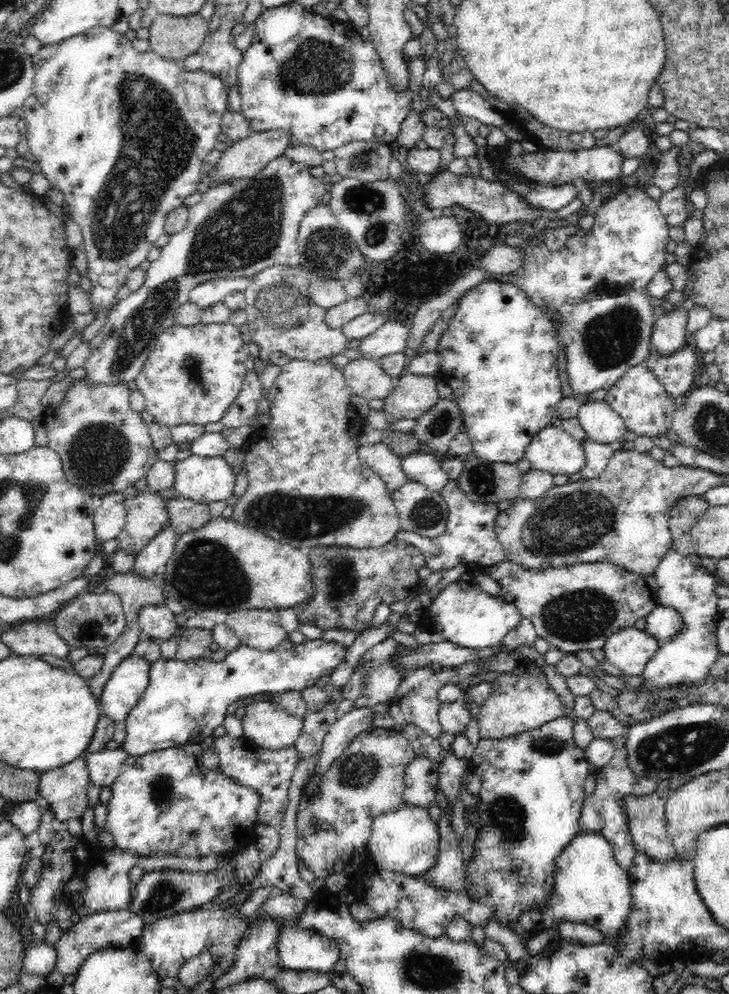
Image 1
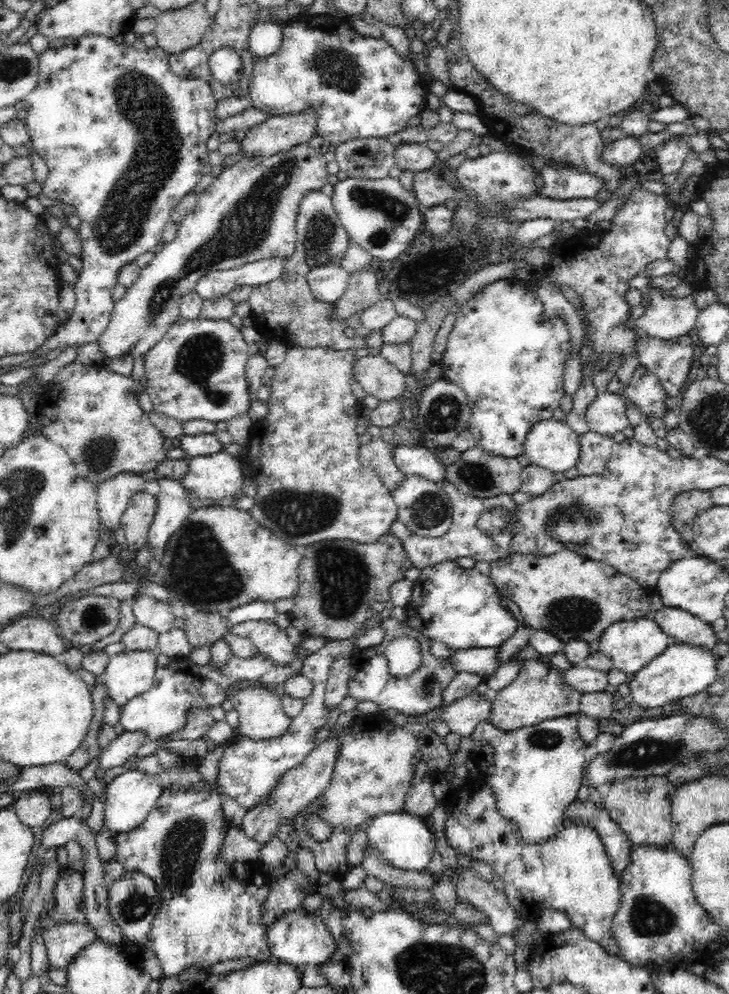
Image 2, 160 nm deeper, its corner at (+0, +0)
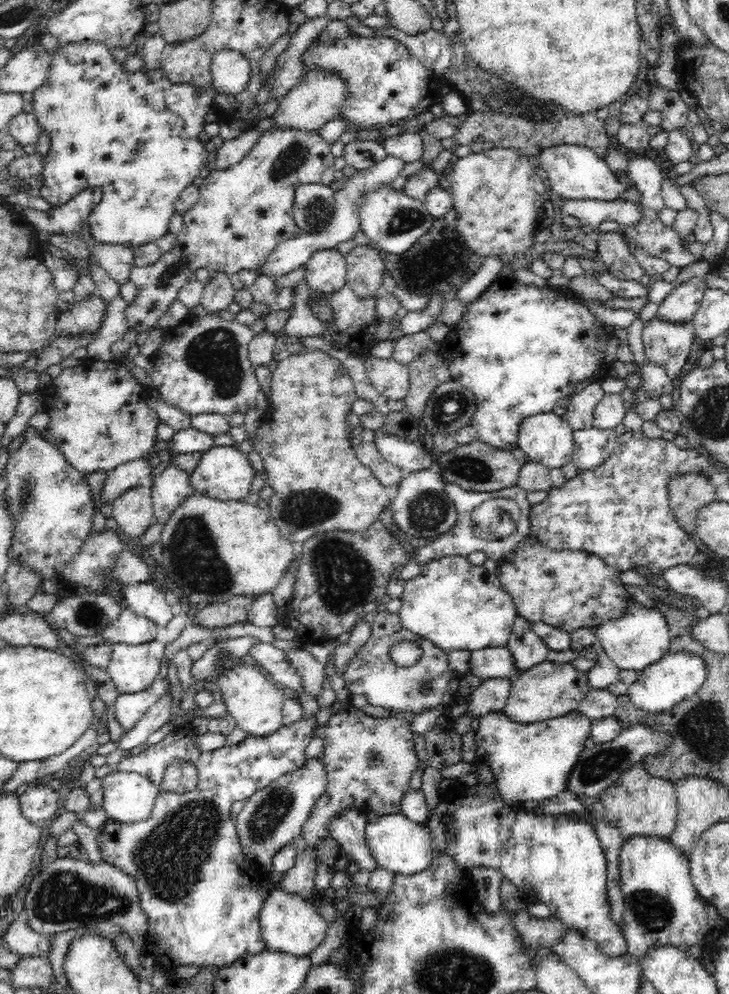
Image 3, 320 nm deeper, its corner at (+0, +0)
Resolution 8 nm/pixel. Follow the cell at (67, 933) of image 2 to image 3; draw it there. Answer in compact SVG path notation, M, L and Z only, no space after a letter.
M25 913L8 926L2 936L4 944L9 950L20 956L47 956L50 940L54 939L52 934L40 934L28 924Z

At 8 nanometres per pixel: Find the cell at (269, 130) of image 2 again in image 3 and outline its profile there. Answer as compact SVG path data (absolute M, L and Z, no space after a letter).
M316 69L314 72L303 73L296 86L293 86L286 96L283 96L280 106L272 114L275 120L274 130L320 130L326 122L336 118L340 105L348 98L348 85L336 73Z

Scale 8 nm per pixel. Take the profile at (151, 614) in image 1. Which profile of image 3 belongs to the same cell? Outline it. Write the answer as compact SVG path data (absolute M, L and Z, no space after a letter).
M148 580L126 586L123 604L134 611L138 617L148 618L150 622L166 627L175 615L176 609L168 605L164 596L165 591Z

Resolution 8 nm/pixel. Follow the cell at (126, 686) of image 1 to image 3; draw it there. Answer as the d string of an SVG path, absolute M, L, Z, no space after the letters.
M152 639L146 644L115 643L106 670L117 692L136 694L148 689L160 674L165 645Z

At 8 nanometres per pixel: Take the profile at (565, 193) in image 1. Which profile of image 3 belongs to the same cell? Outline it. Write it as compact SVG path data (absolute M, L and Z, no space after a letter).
M560 144L542 150L538 156L541 172L545 173L554 192L562 200L580 201L614 201L620 199L625 190L633 186L633 181L627 172L612 172L606 160L595 154L586 146Z

